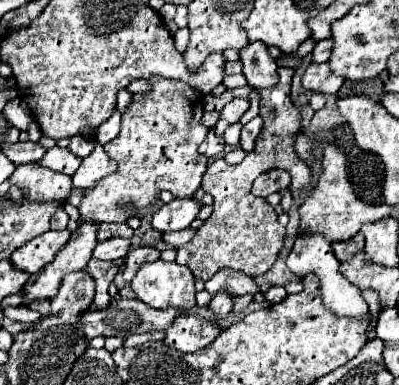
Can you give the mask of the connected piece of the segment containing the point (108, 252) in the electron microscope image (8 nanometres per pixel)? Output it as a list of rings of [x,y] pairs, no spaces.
[[[112,237],[106,241],[98,241],[98,245],[92,251],[92,257],[100,261],[113,261],[124,257],[128,249],[130,249],[130,239]]]

